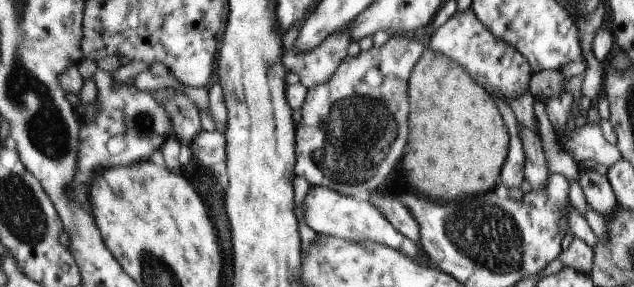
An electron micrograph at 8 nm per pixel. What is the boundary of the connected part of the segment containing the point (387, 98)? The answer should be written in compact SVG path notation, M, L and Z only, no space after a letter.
M391 35L384 46L373 45L370 50L361 50L356 56L346 56L338 68L338 72L332 76L332 80L318 84L314 88L308 89L307 99L301 108L301 121L297 127L297 147L296 154L296 174L304 176L310 186L326 186L332 188L340 194L356 197L357 199L369 198L374 190L388 178L388 174L394 170L394 166L404 158L406 146L408 146L408 114L410 114L409 83L412 72L415 71L416 64L427 50L428 45L422 42L420 35Z

